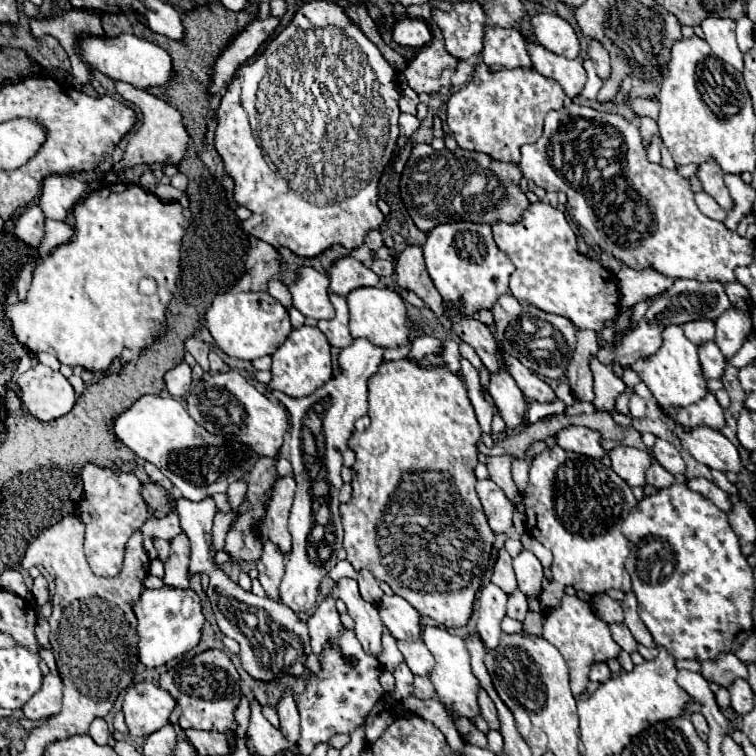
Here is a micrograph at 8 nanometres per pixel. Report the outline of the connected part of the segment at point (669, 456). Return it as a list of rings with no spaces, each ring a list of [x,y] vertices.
[[[657,439],[655,447],[651,449],[653,457],[669,471],[669,473],[685,473],[685,463],[679,455],[679,451],[669,443],[669,441],[663,441],[663,439]]]

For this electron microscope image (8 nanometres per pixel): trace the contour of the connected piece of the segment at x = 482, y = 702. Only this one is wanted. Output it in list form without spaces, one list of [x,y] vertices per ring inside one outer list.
[[[479,689],[477,699],[479,699],[479,713],[481,713],[481,717],[487,721],[487,725],[489,725],[491,729],[499,729],[497,709],[495,709],[495,705],[493,705],[491,697],[489,697],[489,695],[487,695],[483,689]]]

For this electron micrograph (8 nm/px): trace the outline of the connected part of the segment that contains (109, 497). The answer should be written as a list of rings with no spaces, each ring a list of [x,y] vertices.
[[[87,465],[81,473],[83,479],[83,499],[79,501],[77,515],[83,519],[85,531],[85,557],[95,575],[113,577],[123,565],[125,543],[133,531],[141,529],[143,521],[149,517],[147,505],[139,493],[139,479],[133,473],[121,473],[111,469],[101,469]]]

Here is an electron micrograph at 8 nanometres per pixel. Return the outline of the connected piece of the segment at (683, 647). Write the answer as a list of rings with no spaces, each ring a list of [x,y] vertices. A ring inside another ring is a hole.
[[[677,481],[655,495],[643,497],[623,523],[623,537],[629,545],[625,569],[633,581],[633,593],[639,601],[639,617],[653,635],[655,643],[665,647],[675,659],[713,659],[719,653],[735,653],[749,631],[753,631],[753,571],[741,555],[739,539],[727,523],[727,513],[719,511],[709,499],[693,493]]]

